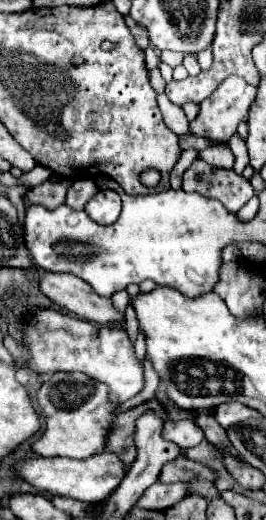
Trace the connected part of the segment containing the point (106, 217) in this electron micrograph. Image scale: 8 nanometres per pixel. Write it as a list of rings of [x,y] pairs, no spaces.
[[[113,189],[99,191],[87,205],[85,205],[87,215],[101,223],[101,225],[113,225],[121,213],[121,197]]]

